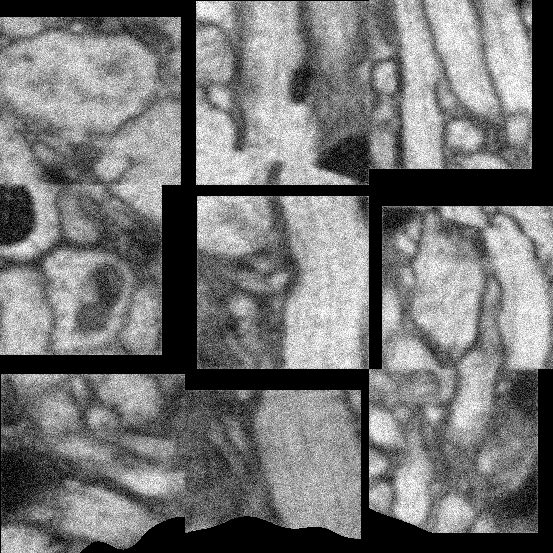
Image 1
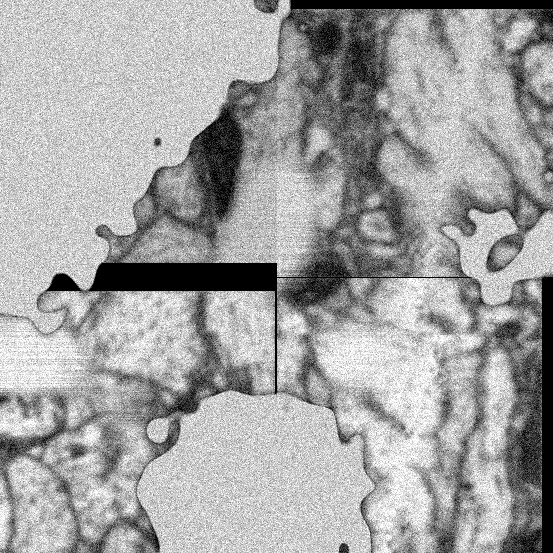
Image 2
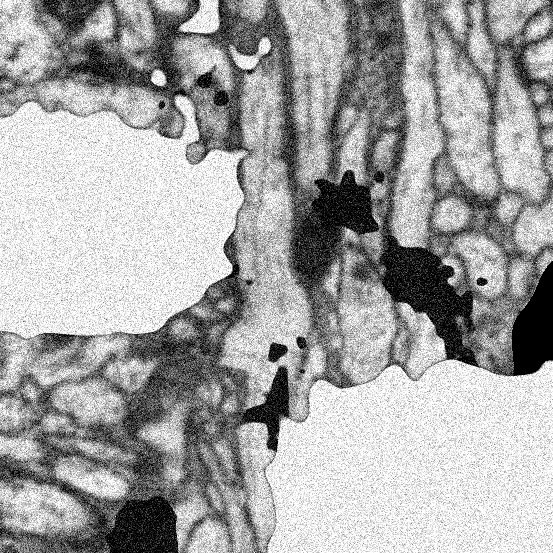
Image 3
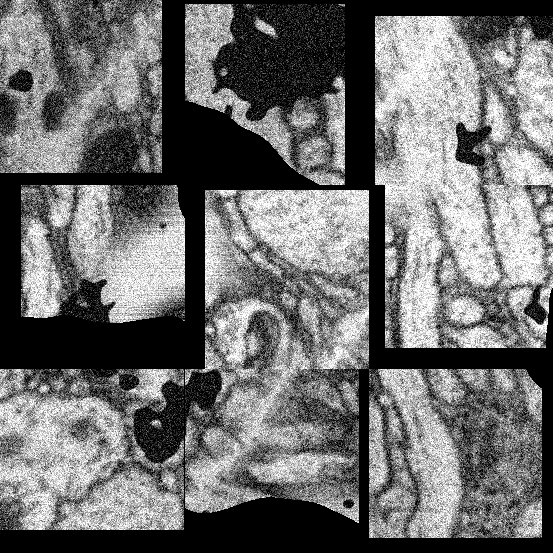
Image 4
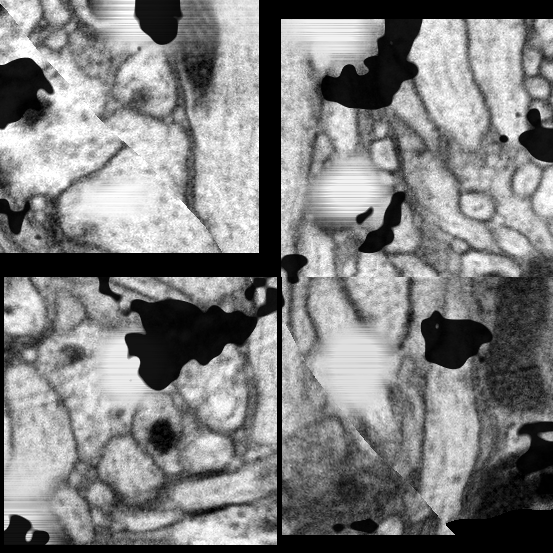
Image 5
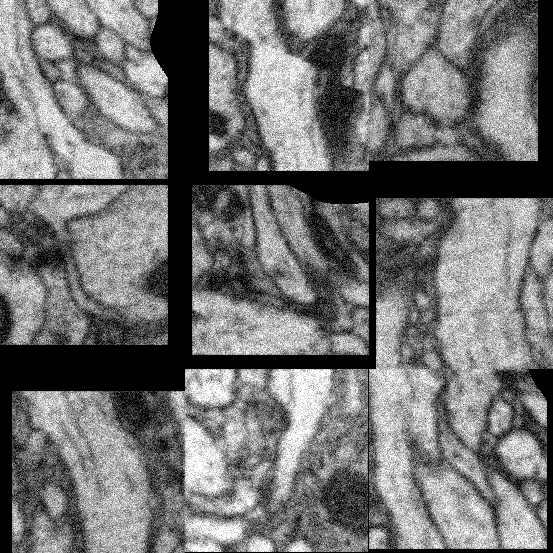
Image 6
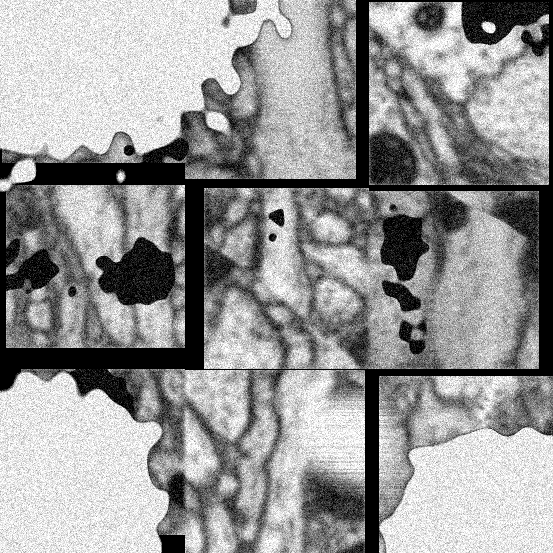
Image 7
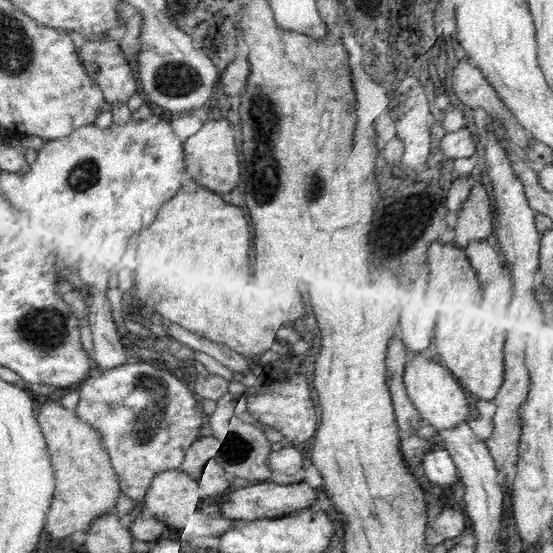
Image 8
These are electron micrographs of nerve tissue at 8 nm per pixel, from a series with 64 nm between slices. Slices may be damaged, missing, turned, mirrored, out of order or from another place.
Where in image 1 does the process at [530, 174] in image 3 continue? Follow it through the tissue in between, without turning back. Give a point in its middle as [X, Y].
[510, 57]

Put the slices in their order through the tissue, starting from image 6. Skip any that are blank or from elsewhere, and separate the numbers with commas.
6, 3, 1, 4, 7, 8, 2, 5

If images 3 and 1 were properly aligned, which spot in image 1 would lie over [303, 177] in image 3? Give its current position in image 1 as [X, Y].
[327, 116]

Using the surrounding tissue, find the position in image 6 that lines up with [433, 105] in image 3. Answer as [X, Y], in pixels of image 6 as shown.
[418, 505]

